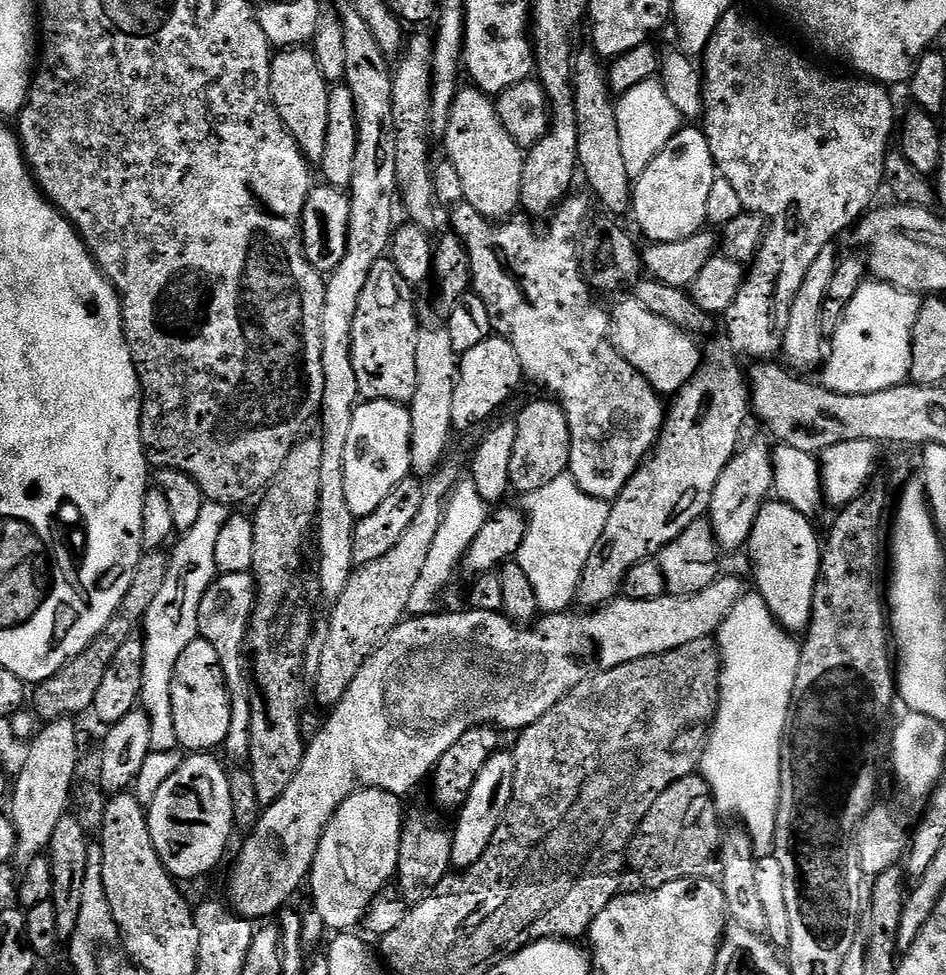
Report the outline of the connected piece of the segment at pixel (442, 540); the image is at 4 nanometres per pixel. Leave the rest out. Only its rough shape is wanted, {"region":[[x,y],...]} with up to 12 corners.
{"region":[[471,478],[456,485],[410,594],[426,616],[448,584],[448,560],[463,557],[486,519]]}

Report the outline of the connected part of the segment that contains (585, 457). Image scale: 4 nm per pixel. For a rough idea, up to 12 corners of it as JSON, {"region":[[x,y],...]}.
{"region":[[569,195],[539,236],[463,202],[471,291],[566,414],[568,472],[611,502],[665,401],[612,345]]}

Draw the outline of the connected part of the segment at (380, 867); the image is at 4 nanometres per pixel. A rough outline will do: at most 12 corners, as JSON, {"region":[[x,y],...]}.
{"region":[[363,788],[320,839],[311,905],[359,929],[393,883],[401,797]]}

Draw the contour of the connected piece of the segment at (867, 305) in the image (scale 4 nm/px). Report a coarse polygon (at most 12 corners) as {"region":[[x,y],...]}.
{"region":[[863,283],[823,387],[874,394],[909,379],[921,297]]}

